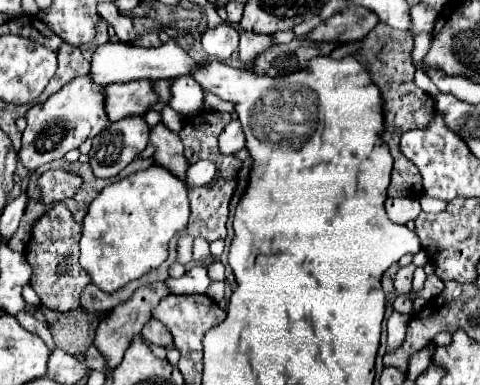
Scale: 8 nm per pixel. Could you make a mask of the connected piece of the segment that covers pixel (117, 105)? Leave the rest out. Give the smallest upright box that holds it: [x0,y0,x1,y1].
[105,80,157,122]

